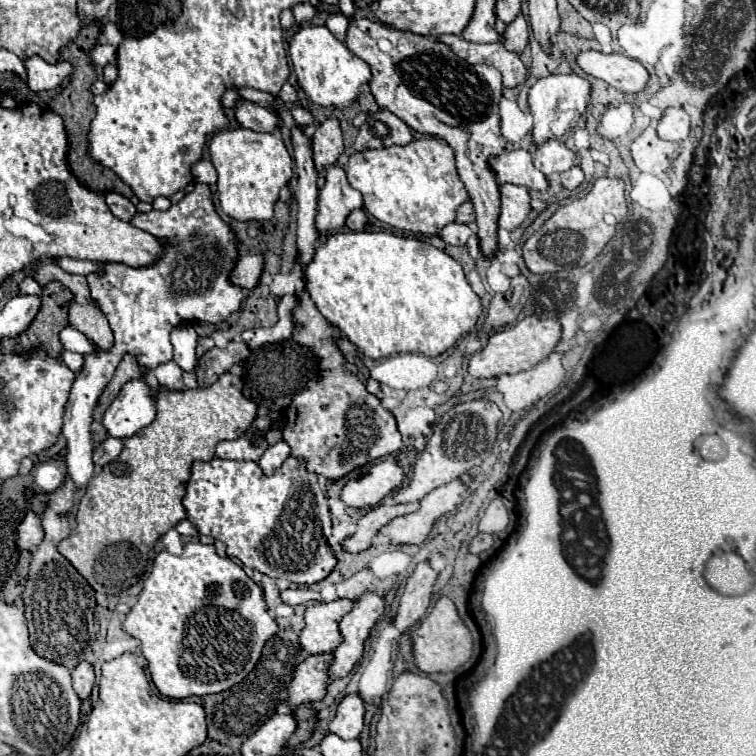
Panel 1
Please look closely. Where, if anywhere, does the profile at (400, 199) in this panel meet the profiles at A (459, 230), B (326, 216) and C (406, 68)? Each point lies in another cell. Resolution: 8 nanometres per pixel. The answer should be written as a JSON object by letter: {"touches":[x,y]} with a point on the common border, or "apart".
{"A":{"touches":[445,225]},"B":{"touches":[354,188]},"C":{"touches":[455,163]}}

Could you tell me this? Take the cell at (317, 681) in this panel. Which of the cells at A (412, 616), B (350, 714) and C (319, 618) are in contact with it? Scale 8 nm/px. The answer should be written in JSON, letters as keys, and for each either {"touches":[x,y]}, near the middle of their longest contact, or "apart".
{"A":"apart","B":"apart","C":{"touches":[320,653]}}

